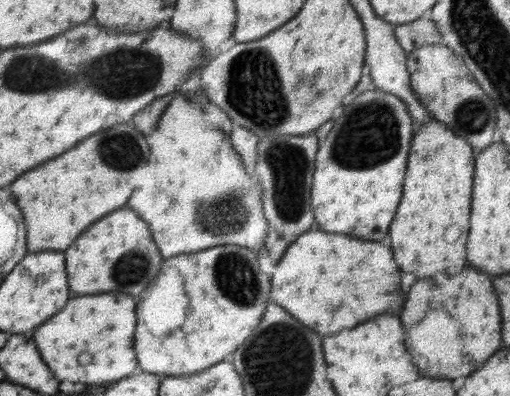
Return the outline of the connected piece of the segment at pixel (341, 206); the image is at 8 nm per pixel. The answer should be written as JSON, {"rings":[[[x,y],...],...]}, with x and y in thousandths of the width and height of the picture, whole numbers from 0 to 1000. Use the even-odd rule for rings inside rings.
{"rings":[[[727,217],[673,270],[649,318],[616,396],[606,477],[616,576],[696,604],[747,609],[786,503],[786,457],[814,326],[810,306],[784,250]]]}

